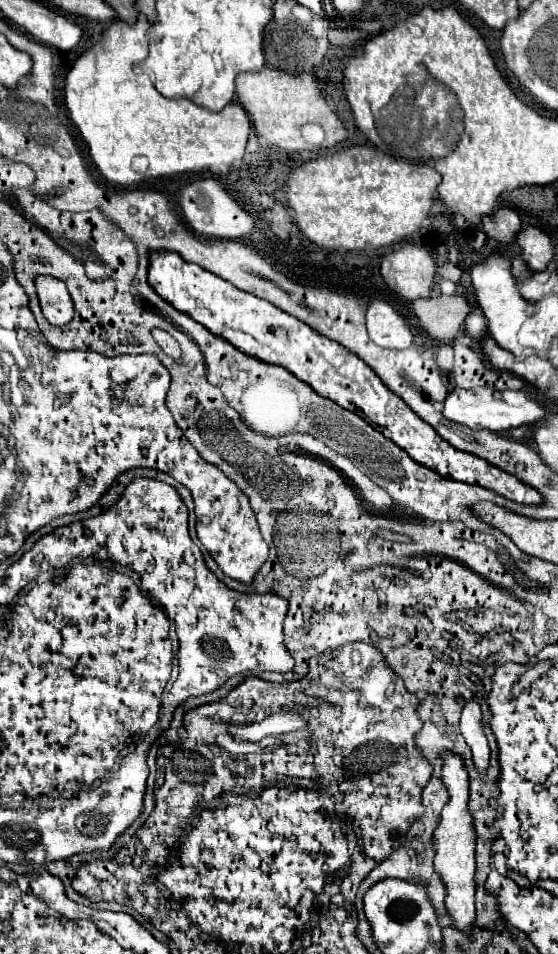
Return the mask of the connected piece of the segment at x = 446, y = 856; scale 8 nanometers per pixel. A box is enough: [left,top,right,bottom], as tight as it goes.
[434,754,476,930]

